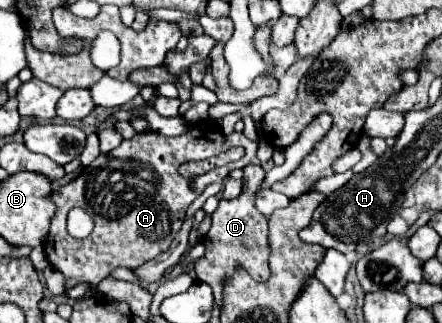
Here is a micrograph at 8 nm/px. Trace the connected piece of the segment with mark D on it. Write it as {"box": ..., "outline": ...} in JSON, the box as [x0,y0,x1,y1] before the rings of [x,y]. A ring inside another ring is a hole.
{"box":[195,164,269,306],"outline":[[[247,164],[243,168],[243,190],[233,200],[221,199],[217,210],[211,214],[211,228],[203,238],[205,254],[195,262],[197,278],[213,288],[215,300],[221,306],[221,284],[233,274],[235,266],[243,266],[257,282],[269,278],[269,244],[267,244],[267,218],[255,210],[258,189],[265,178],[265,170],[259,164]]]}

